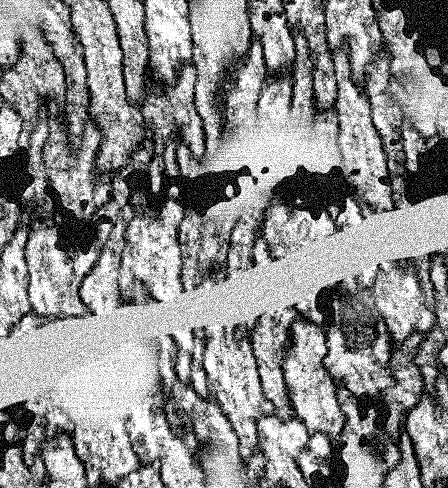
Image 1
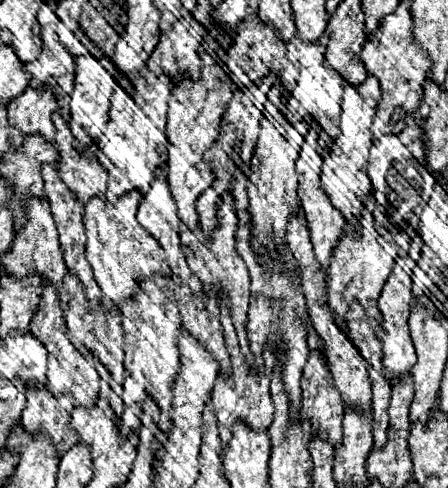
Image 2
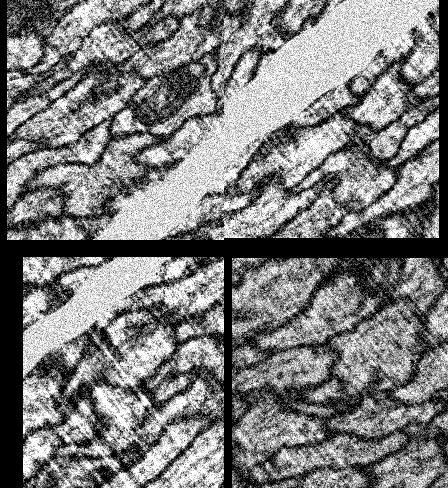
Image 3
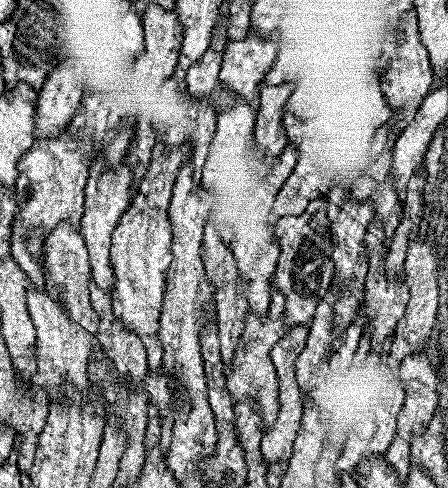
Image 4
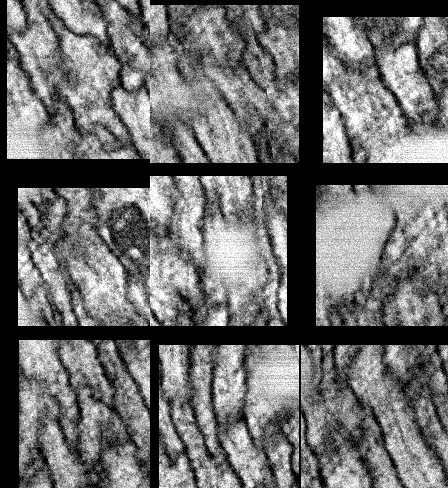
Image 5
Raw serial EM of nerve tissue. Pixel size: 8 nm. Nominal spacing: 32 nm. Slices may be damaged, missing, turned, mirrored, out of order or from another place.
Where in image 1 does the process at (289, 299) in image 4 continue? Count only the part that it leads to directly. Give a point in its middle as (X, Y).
(359, 355)

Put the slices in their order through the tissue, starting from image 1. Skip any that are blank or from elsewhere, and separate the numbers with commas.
1, 5, 2, 3, 4

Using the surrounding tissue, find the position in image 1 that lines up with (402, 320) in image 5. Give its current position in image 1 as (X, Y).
(91, 175)

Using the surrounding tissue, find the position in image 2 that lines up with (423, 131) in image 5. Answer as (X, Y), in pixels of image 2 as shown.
(92, 142)

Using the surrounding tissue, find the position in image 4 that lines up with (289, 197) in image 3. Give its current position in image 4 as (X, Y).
(194, 183)

